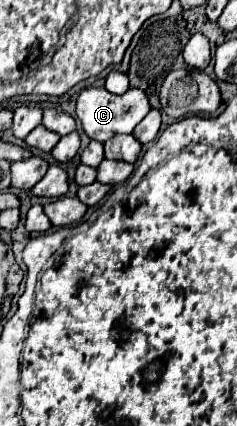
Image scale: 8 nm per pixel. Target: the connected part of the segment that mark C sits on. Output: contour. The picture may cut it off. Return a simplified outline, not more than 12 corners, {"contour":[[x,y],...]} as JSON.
{"contour":[[86,88],[76,116],[90,140],[106,142],[132,130],[150,110],[130,88],[114,96]]}

